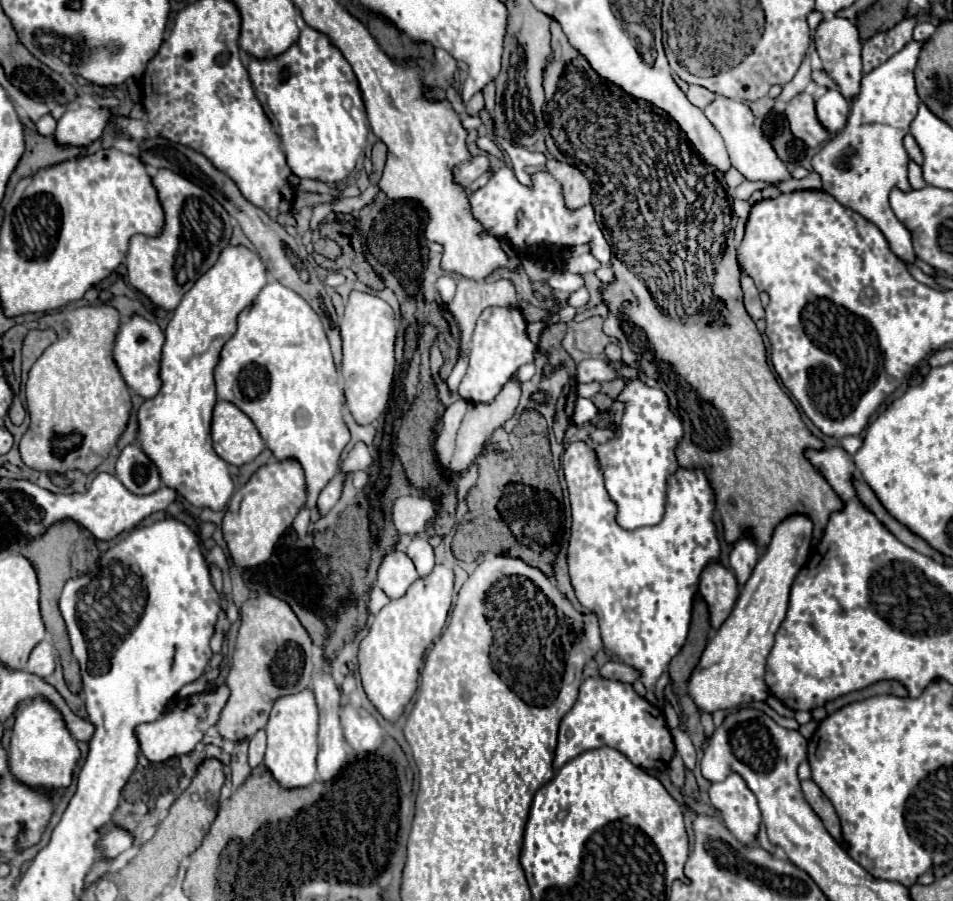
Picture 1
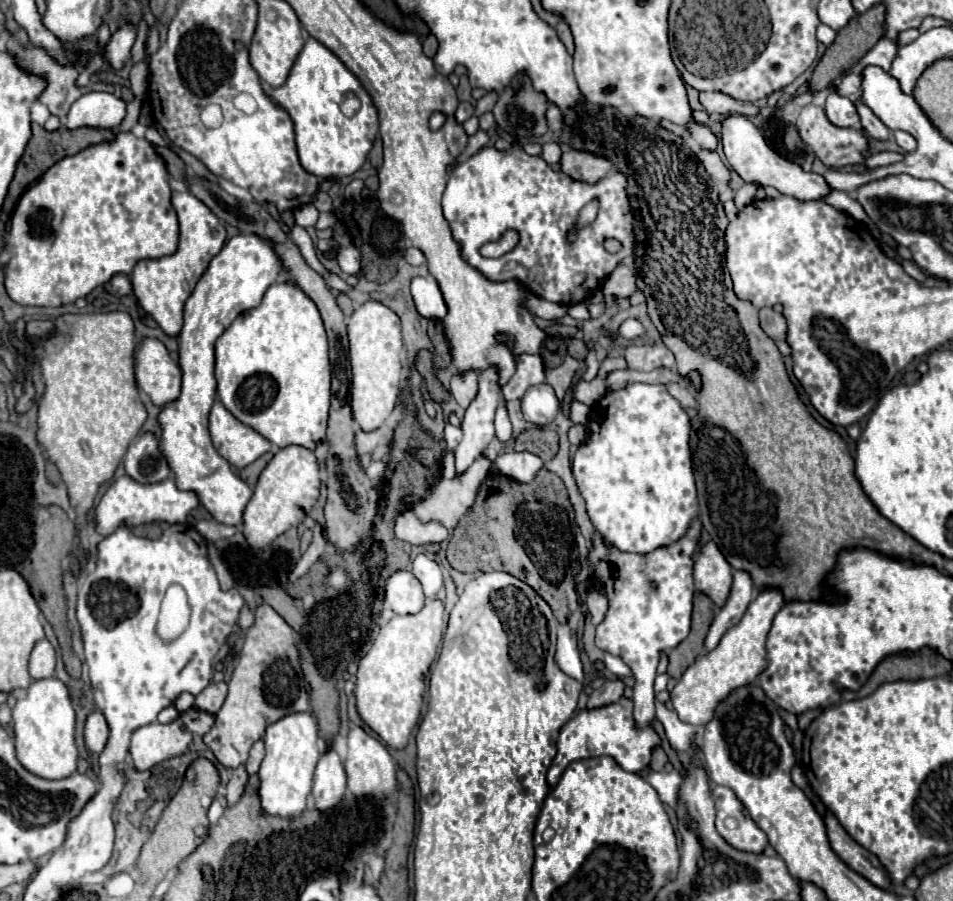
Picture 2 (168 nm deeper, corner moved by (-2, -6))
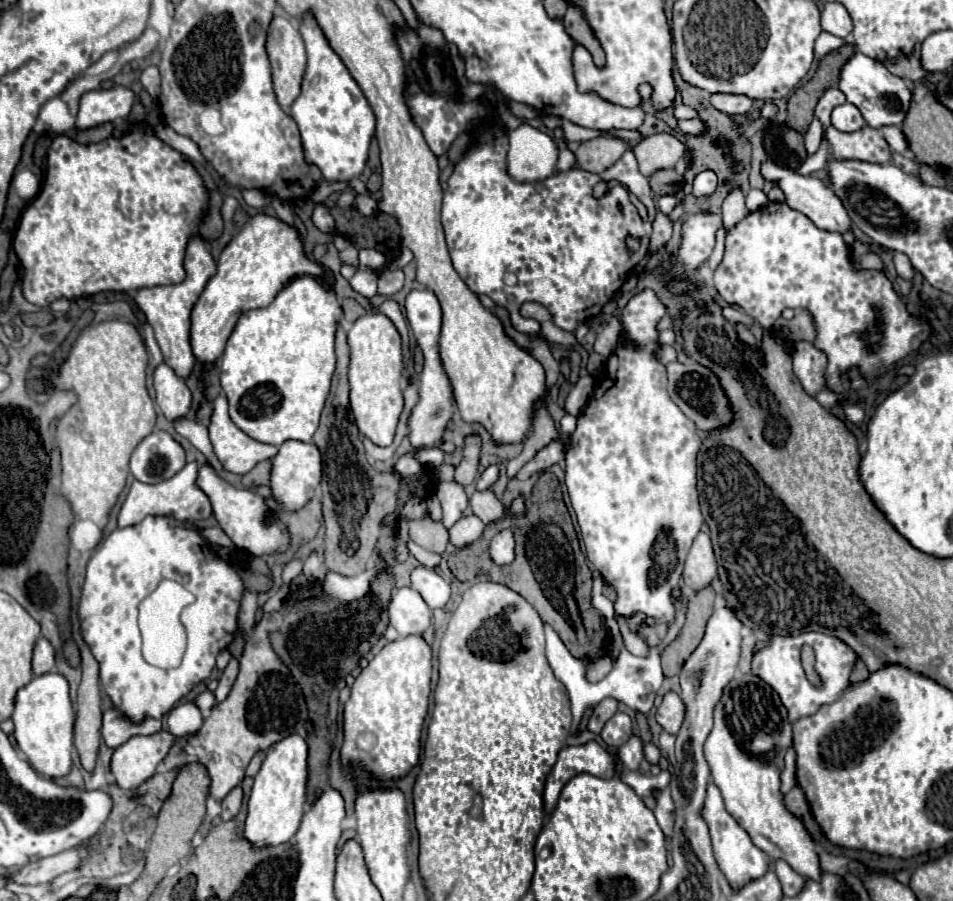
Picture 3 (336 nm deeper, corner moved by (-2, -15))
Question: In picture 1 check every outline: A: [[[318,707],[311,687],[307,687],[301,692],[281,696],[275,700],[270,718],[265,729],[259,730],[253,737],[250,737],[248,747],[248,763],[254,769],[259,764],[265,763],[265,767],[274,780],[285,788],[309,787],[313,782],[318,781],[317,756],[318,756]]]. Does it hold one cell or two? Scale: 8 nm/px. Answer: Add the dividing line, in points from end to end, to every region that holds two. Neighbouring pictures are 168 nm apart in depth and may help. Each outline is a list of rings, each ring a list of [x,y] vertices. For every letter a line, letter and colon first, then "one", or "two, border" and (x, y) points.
A: two, border (264, 729), (266, 736), (264, 762)

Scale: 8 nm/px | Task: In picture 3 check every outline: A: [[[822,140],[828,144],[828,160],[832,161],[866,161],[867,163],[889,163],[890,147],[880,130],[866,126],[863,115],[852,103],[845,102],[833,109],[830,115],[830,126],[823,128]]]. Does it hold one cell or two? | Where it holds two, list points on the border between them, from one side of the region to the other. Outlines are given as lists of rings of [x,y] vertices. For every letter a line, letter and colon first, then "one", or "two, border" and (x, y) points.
A: two, border (830, 126), (832, 125), (844, 132), (851, 132), (865, 126)

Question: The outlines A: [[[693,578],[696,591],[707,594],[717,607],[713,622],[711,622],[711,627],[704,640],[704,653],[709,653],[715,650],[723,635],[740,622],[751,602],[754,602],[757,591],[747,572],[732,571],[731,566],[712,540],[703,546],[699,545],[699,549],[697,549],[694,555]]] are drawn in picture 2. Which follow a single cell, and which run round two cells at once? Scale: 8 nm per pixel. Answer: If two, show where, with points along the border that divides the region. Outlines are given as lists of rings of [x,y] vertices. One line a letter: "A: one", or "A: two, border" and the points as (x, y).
A: two, border (734, 571), (726, 599), (717, 608)

